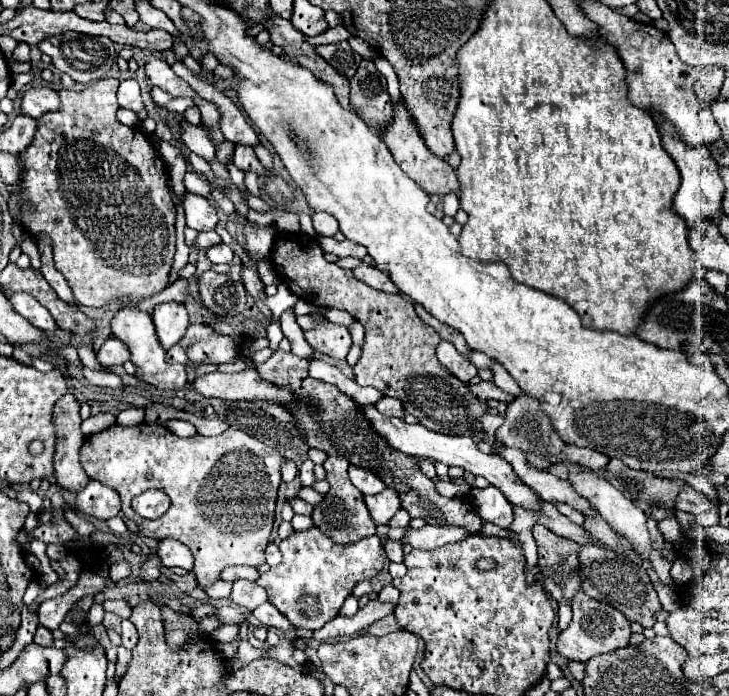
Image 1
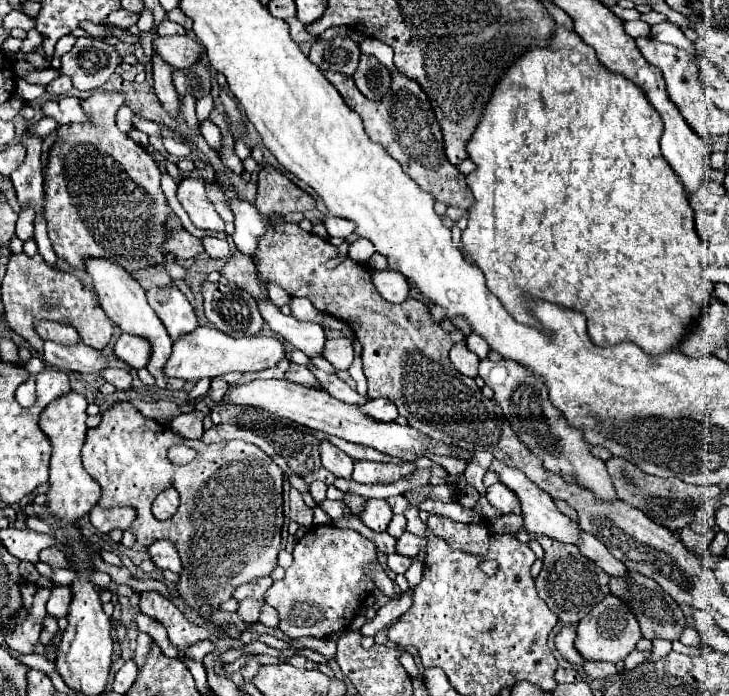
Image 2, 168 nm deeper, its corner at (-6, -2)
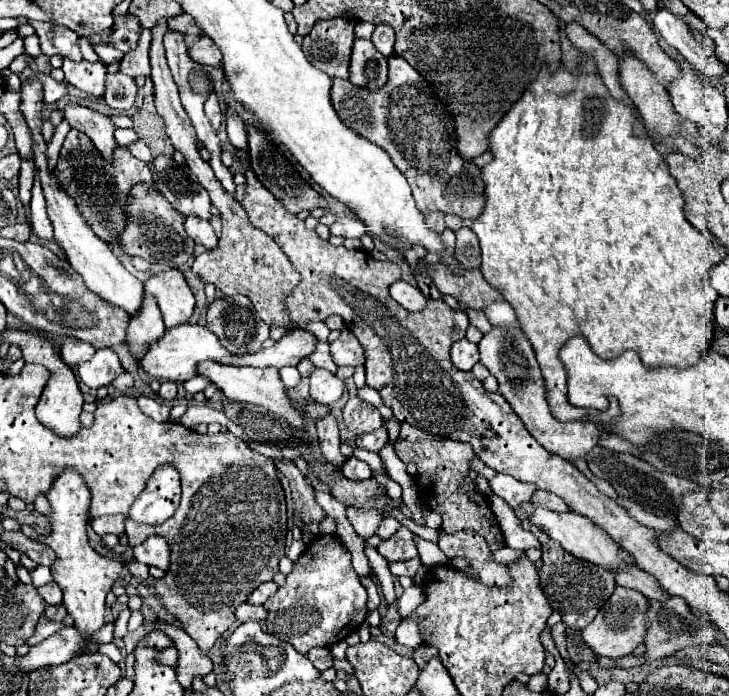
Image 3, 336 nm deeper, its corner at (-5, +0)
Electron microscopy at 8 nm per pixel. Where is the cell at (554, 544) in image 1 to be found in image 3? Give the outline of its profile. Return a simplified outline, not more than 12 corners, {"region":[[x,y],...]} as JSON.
{"region":[[558,541],[542,545],[540,587],[570,629],[614,593],[614,575]]}

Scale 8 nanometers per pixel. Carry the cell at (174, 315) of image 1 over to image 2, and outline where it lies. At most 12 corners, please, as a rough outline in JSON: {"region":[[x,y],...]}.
{"region":[[175,285],[149,289],[147,301],[173,341],[197,327]]}

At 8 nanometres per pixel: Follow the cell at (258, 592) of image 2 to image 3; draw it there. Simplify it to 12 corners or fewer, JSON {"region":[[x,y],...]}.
{"region":[[274,581],[262,583],[248,595],[248,603],[264,605],[278,589]]}

